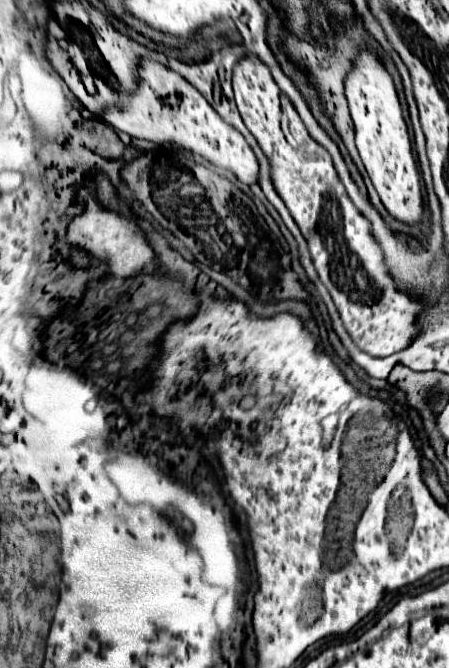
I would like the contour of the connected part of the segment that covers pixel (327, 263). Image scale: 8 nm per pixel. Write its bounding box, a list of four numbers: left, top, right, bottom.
[232,55,416,357]

